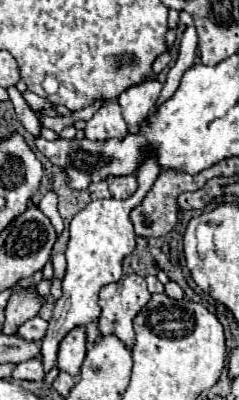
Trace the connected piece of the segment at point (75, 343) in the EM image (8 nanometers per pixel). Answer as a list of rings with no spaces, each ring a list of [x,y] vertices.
[[[76,327],[74,331],[70,331],[70,335],[66,335],[66,339],[62,339],[60,349],[58,349],[58,363],[56,367],[72,377],[76,377],[80,373],[82,361],[86,355],[86,335],[82,327]]]

